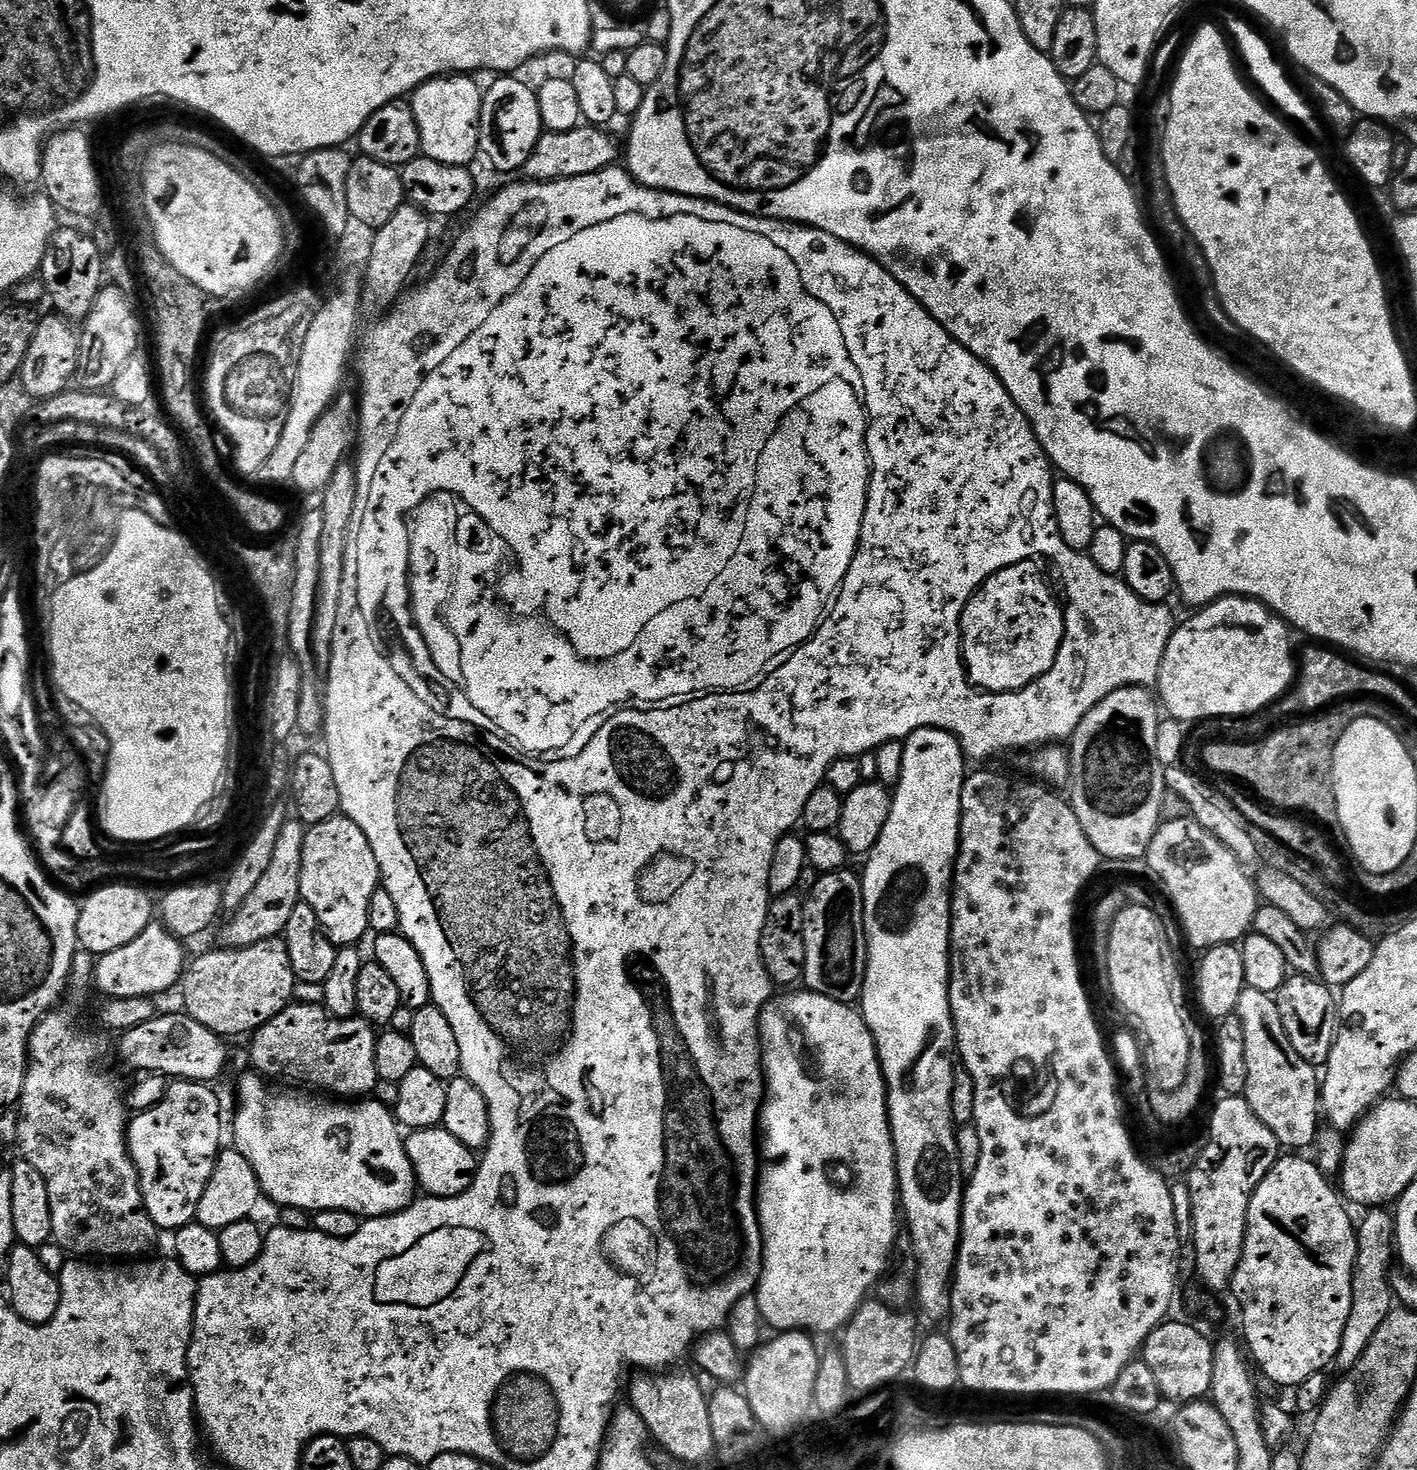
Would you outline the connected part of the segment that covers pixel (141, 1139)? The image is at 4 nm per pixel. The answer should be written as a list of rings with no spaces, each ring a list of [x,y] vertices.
[[[177,1080],[169,1083],[160,1104],[133,1115],[128,1125],[128,1149],[140,1178],[145,1210],[160,1230],[175,1230],[196,1220],[198,1202],[214,1174],[216,1160],[222,1151],[220,1112],[216,1109],[220,1100],[210,1089],[208,1084],[197,1084],[195,1080]]]

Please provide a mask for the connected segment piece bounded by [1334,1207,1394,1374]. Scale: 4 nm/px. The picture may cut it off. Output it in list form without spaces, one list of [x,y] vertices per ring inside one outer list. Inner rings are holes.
[[[1383,1207],[1365,1211],[1364,1221],[1359,1221],[1356,1230],[1356,1269],[1352,1279],[1350,1318],[1346,1318],[1346,1330],[1342,1330],[1342,1342],[1334,1361],[1335,1367],[1340,1367],[1344,1374],[1356,1365],[1362,1354],[1366,1354],[1370,1340],[1378,1334],[1378,1326],[1386,1322],[1394,1307],[1390,1279],[1392,1260],[1394,1264],[1394,1220],[1384,1212],[1387,1211]]]

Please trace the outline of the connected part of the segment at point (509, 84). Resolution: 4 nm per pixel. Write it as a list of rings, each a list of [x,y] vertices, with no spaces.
[[[496,78],[484,92],[480,111],[480,152],[502,172],[516,172],[527,165],[546,129],[539,113],[539,98],[534,88],[516,78]]]

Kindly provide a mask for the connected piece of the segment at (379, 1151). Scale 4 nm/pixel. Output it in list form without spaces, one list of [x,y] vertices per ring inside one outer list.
[[[251,1075],[240,1080],[240,1109],[232,1124],[232,1136],[236,1139],[234,1148],[242,1154],[242,1158],[246,1158],[246,1162],[250,1162],[250,1166],[254,1166],[261,1193],[267,1199],[269,1196],[276,1206],[316,1212],[342,1210],[361,1218],[371,1218],[393,1216],[396,1212],[409,1208],[413,1200],[417,1199],[416,1170],[406,1140],[404,1144],[400,1137],[401,1125],[389,1105],[387,1108],[372,1100],[376,1098],[364,1098],[359,1102],[337,1102],[296,1086],[275,1088],[272,1085],[275,1083],[269,1082],[265,1077]]]

